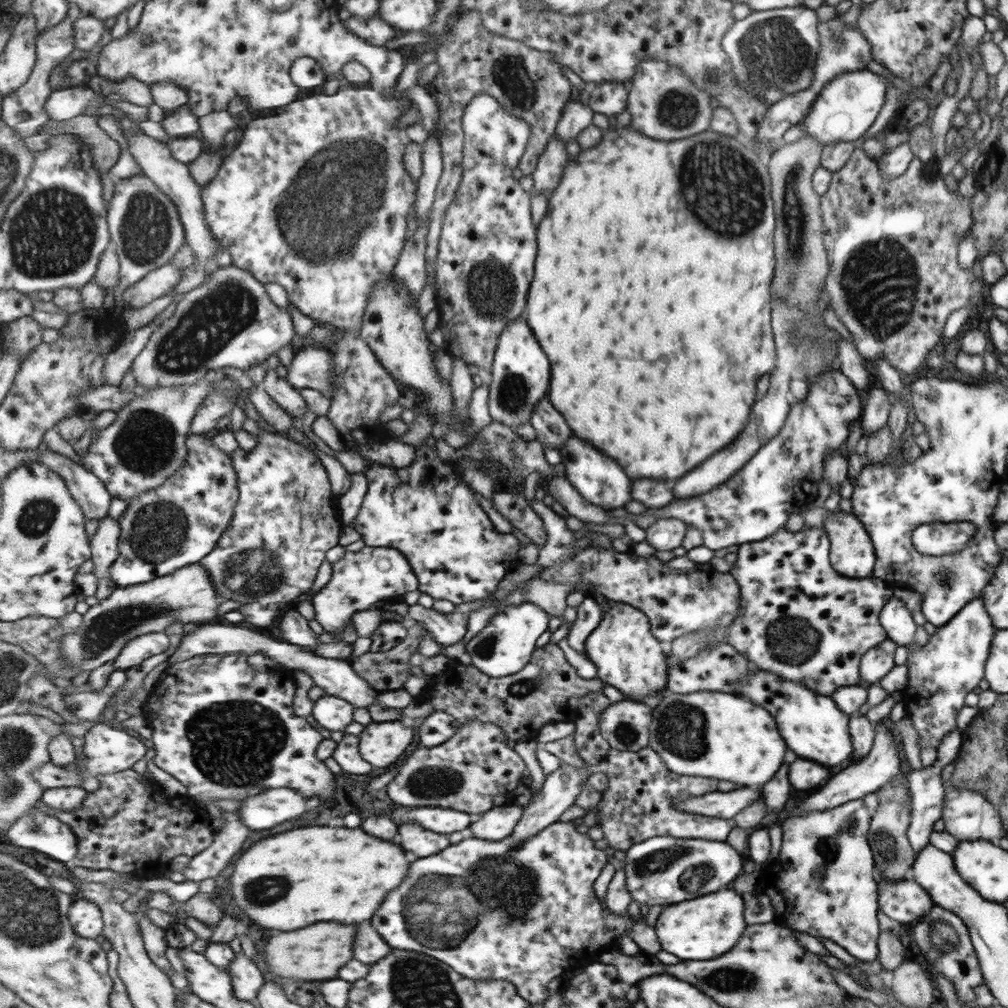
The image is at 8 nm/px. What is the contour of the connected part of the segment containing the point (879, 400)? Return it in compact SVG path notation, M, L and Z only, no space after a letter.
M869 385L864 393L863 399L863 418L860 420L860 428L863 436L867 437L872 432L877 432L886 426L889 418L890 403L887 401L885 392L877 387Z

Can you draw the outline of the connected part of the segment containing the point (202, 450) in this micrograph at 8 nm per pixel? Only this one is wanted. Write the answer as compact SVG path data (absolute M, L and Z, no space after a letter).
M192 433L187 439L190 455L181 470L175 472L167 482L141 496L134 496L119 518L122 535L120 536L119 556L110 568L110 578L118 587L134 587L150 583L152 580L169 576L180 568L199 563L218 547L219 540L230 528L240 490L238 472L235 470L232 455L223 452L211 436Z

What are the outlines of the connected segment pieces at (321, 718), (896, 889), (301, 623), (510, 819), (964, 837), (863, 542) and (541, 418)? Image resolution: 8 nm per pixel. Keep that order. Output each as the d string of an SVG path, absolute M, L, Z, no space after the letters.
M325 692L314 703L314 721L325 729L344 733L345 728L354 722L355 706L344 698Z
M912 877L891 882L879 879L878 903L884 918L897 925L918 922L935 906Z
M295 607L289 608L280 618L280 632L285 641L302 647L317 646L320 634L315 634L307 618L303 618Z
M512 802L492 808L473 820L470 826L472 836L495 841L512 836L523 813L524 806Z
M945 786L945 797L941 811L944 831L954 836L958 841L986 840L996 841L1007 833L1003 829L1002 819L998 810L981 794L973 791L951 788Z
M842 511L825 515L823 530L829 537L830 564L845 578L867 578L871 575L876 555L869 535L855 514L845 514Z
M545 395L541 402L537 404L537 407L534 408L531 422L537 429L537 440L543 444L543 448L549 445L551 448L558 448L561 450L561 448L564 448L564 444L571 438L571 436L573 436L573 430L569 428L567 419L553 406L549 395Z

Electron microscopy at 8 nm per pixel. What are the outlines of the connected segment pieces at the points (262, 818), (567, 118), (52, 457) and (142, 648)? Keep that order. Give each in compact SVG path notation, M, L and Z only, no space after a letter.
M275 788L240 802L238 814L251 830L267 830L305 812L307 798L291 788Z
M571 100L564 108L556 136L565 143L575 140L583 130L592 125L593 114L595 111L589 104L585 105L578 100Z
M48 448L42 452L42 462L54 469L66 480L67 488L81 505L88 520L100 522L109 514L109 506L113 500L106 484L83 464L73 462L71 458L53 452Z
M163 632L136 636L123 647L119 656L114 659L115 668L116 670L127 670L131 666L139 666L147 658L169 650L169 646L171 646L171 638Z

